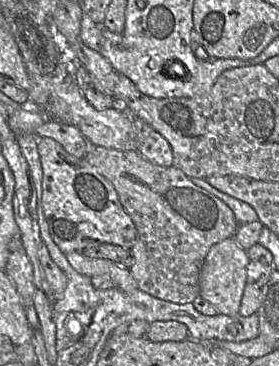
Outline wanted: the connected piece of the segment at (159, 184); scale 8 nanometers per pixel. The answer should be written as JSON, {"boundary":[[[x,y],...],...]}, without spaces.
{"boundary":[[[90,145],[83,158],[114,186],[120,203],[136,227],[137,242],[130,249],[134,259],[130,272],[138,288],[165,301],[193,303],[200,297],[200,274],[209,250],[215,244],[233,238],[239,227],[233,211],[222,200],[195,185],[182,170],[154,164],[136,150]]]}

